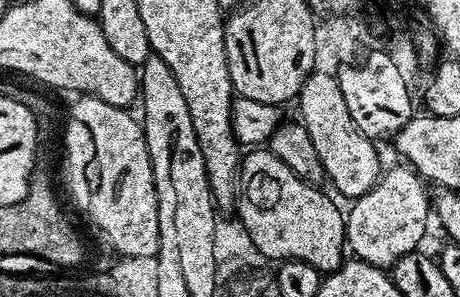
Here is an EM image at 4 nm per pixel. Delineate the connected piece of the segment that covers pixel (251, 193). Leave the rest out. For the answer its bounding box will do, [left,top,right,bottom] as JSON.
[237,147,347,275]

